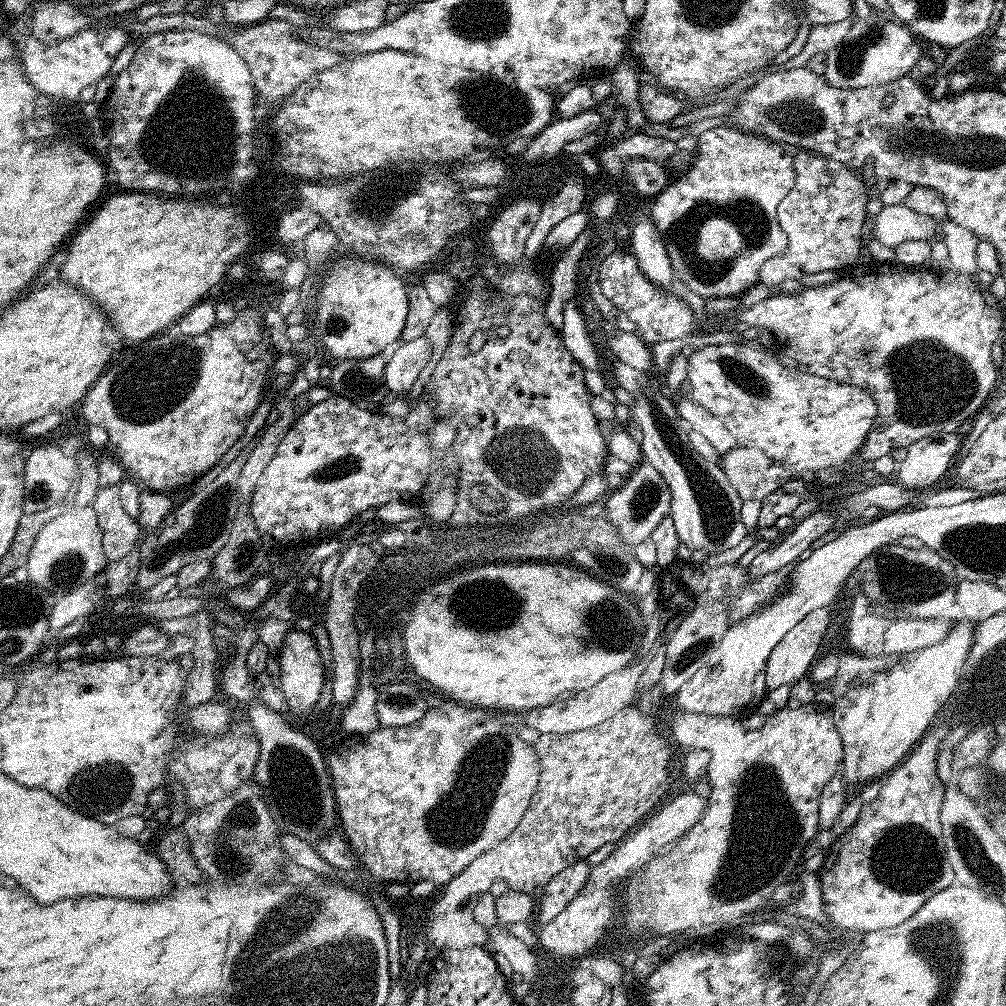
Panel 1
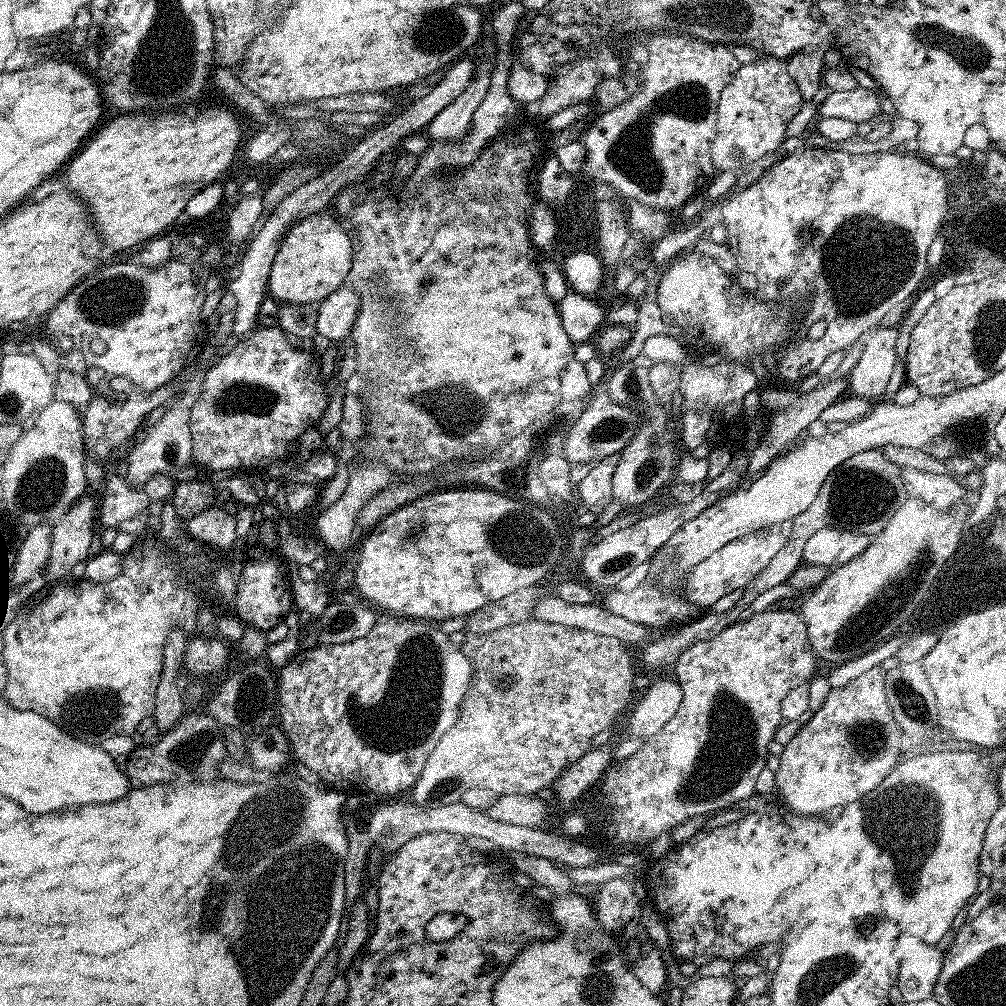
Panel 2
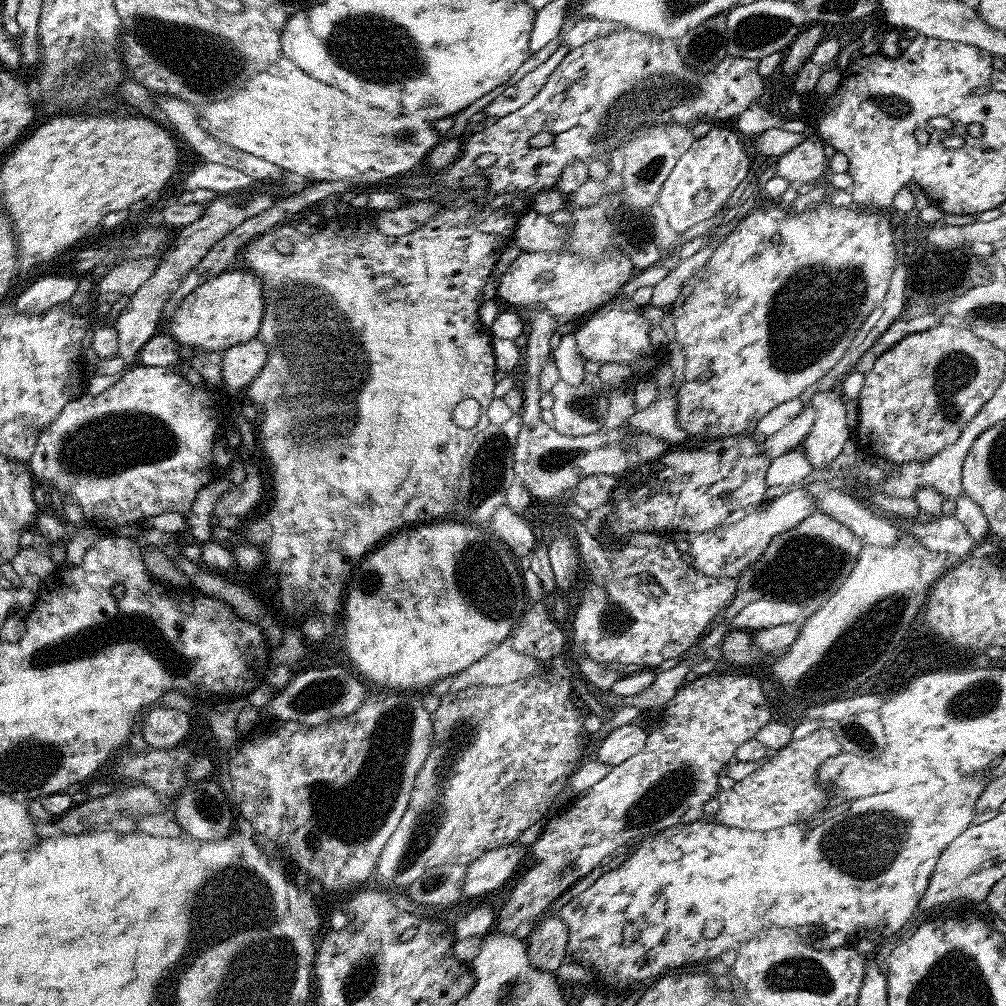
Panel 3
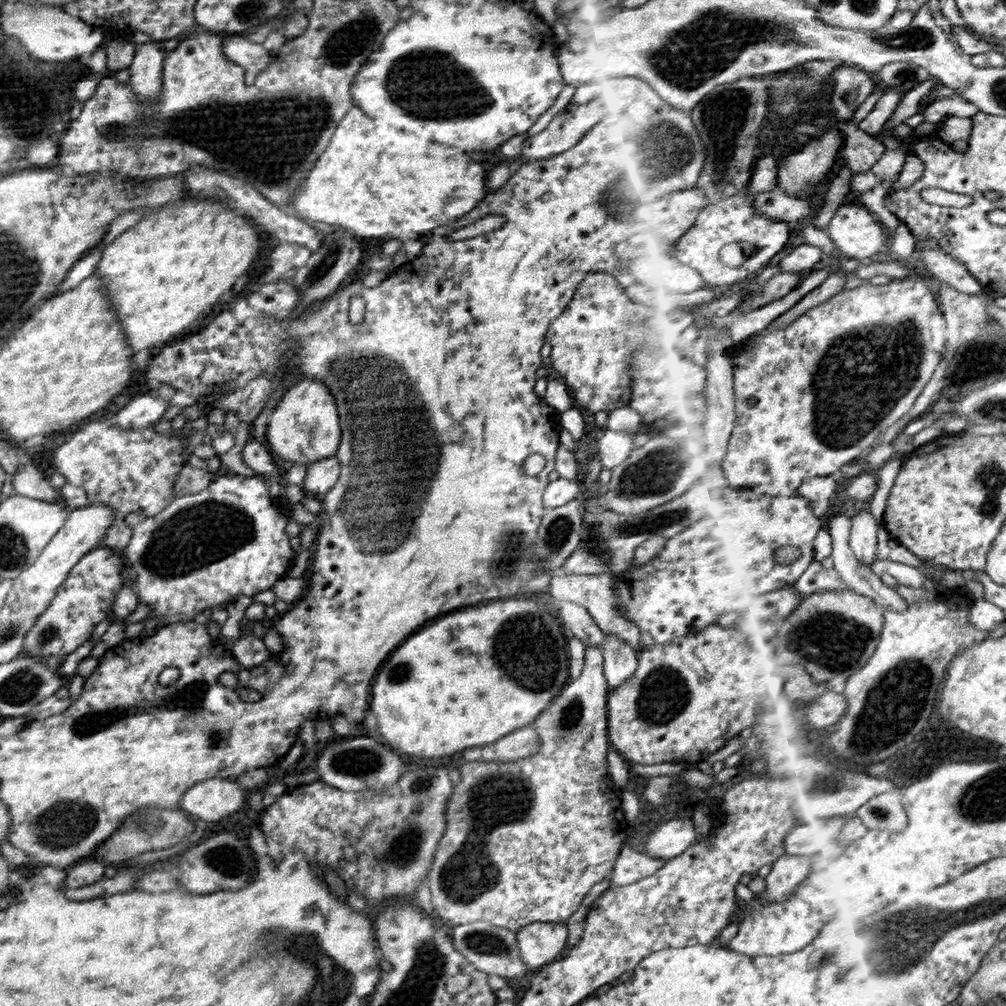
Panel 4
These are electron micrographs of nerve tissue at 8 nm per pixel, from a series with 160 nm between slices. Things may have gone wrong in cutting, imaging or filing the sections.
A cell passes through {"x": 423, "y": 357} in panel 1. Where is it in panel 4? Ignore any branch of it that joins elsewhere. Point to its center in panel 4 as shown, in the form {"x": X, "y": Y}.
{"x": 322, "y": 476}

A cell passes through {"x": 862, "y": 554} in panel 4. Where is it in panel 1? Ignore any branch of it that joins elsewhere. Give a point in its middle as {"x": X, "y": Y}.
{"x": 930, "y": 456}

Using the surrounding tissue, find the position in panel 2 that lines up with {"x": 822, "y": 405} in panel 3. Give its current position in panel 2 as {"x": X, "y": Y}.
{"x": 871, "y": 356}

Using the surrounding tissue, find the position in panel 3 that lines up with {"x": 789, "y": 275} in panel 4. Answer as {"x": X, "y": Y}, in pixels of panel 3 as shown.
{"x": 753, "y": 212}

